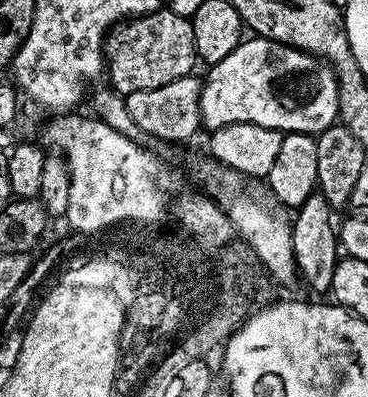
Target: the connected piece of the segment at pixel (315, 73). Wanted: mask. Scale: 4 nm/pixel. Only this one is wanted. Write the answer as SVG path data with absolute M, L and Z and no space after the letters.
M259 37L245 38L237 47L226 57L222 57L222 61L211 64L207 68L208 76L203 76L202 86L200 88L200 121L205 128L215 129L217 127L229 127L235 123L253 123L254 125L262 125L266 129L274 129L281 133L291 133L294 131L304 134L317 135L333 126L339 116L340 102L338 101L338 89L336 72L323 59L317 58L316 55L306 54L296 47L291 47L285 43L279 43L273 39L262 39Z

